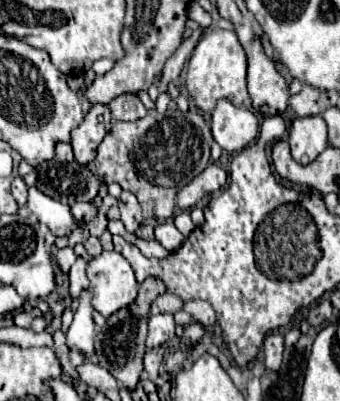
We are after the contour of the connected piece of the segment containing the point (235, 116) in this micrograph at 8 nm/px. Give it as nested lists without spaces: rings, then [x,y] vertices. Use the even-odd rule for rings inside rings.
[[[220,100],[212,112],[212,136],[226,152],[240,152],[258,136],[258,118],[246,108]]]

